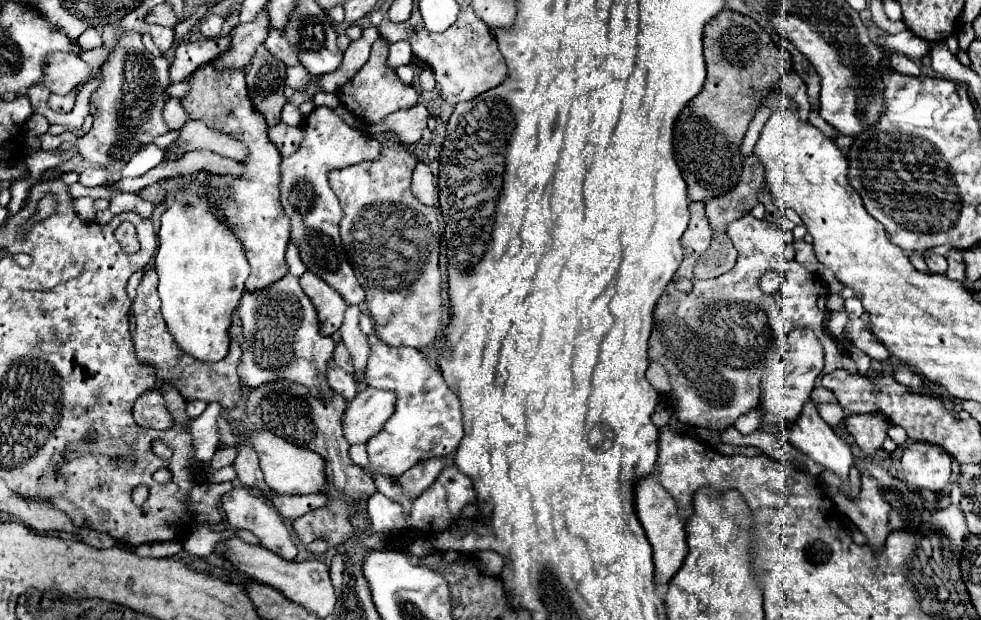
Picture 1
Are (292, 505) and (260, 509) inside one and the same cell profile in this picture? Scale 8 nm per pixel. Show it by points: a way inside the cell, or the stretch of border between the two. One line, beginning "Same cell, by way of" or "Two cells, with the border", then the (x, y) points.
Two cells, with the border (265, 494), (265, 497), (268, 499), (268, 502), (283, 516), (283, 519), (285, 519), (288, 523)

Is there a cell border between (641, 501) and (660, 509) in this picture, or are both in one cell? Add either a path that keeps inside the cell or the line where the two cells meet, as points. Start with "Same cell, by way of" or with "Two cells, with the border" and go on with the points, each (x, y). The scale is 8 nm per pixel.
Same cell, by way of (645, 509)

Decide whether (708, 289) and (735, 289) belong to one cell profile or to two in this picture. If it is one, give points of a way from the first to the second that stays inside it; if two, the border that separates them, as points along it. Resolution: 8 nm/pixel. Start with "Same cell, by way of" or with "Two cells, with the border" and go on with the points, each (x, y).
Same cell, by way of (737, 291)

